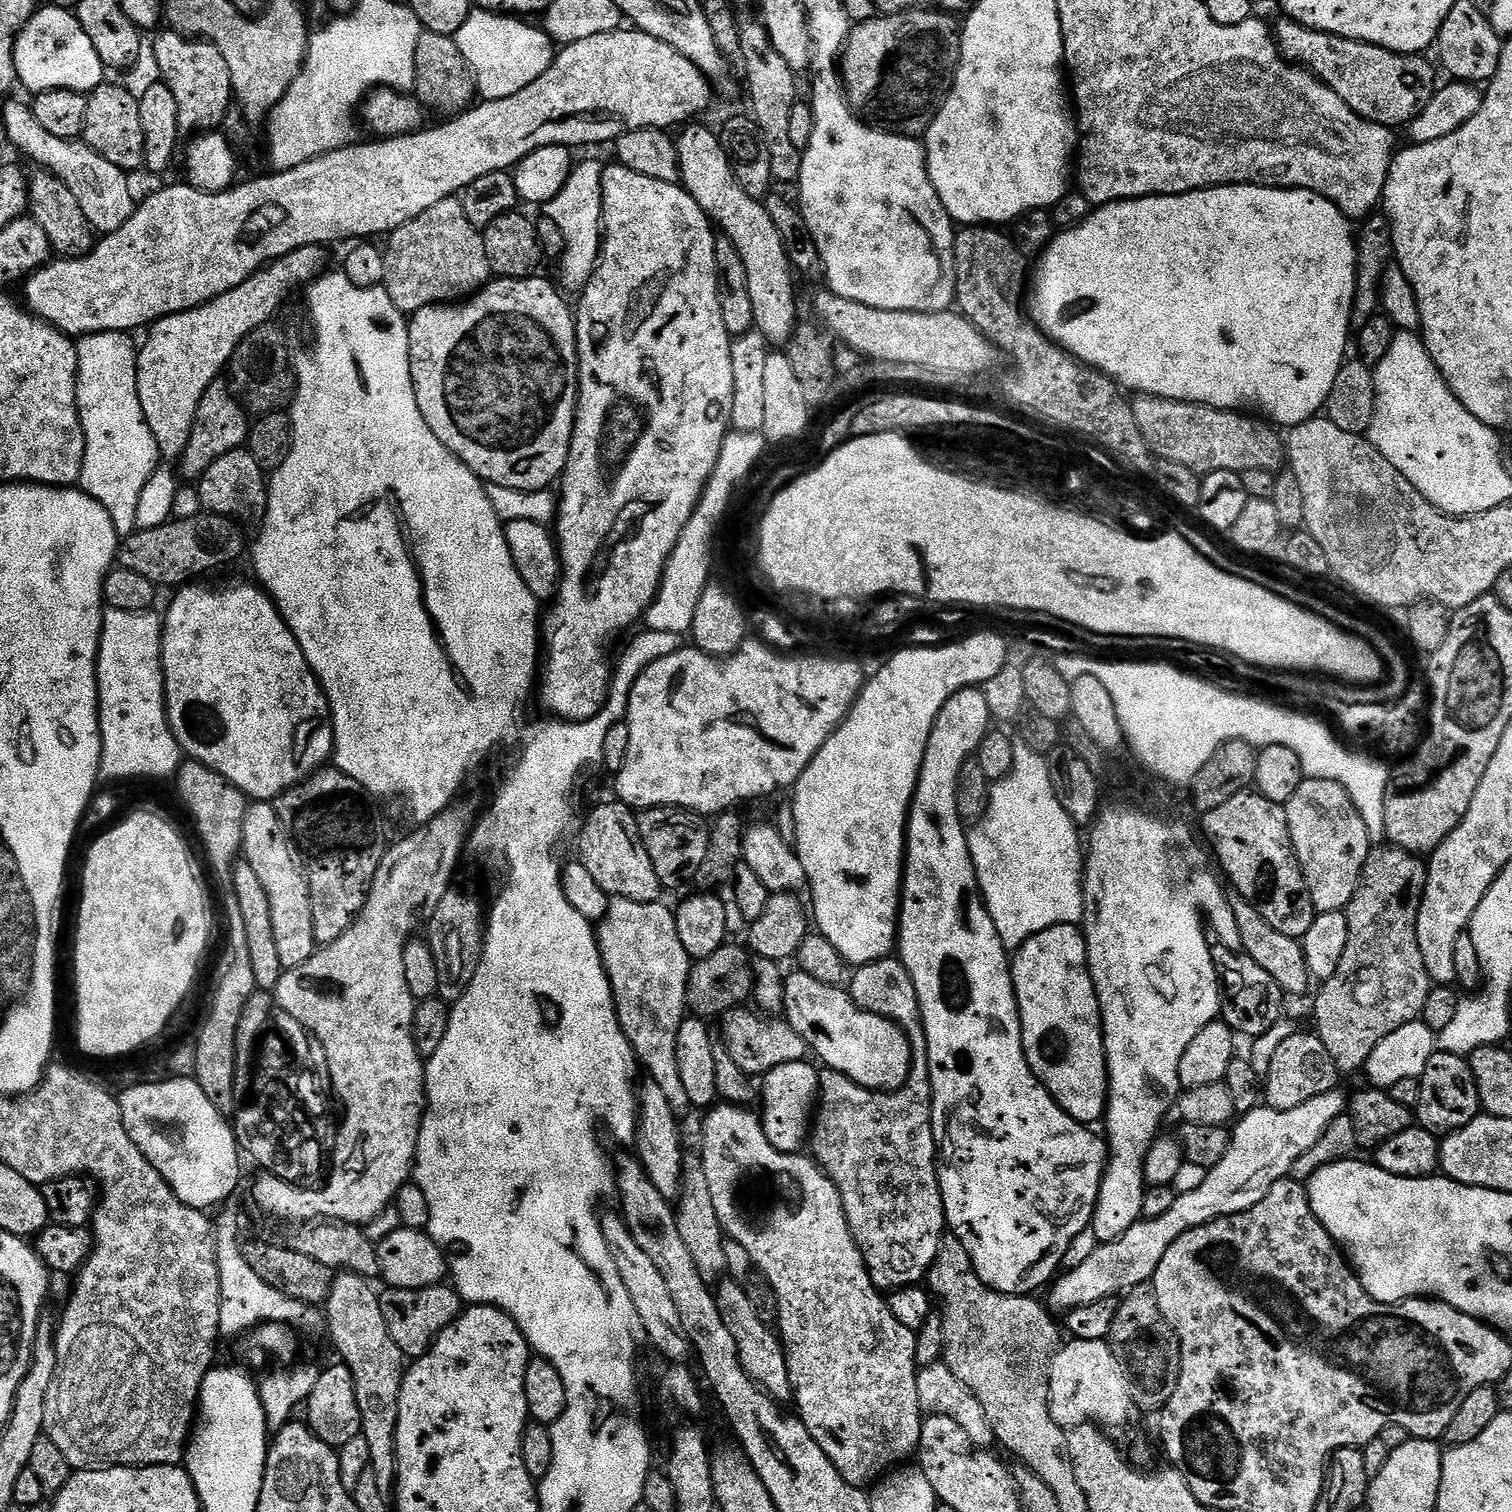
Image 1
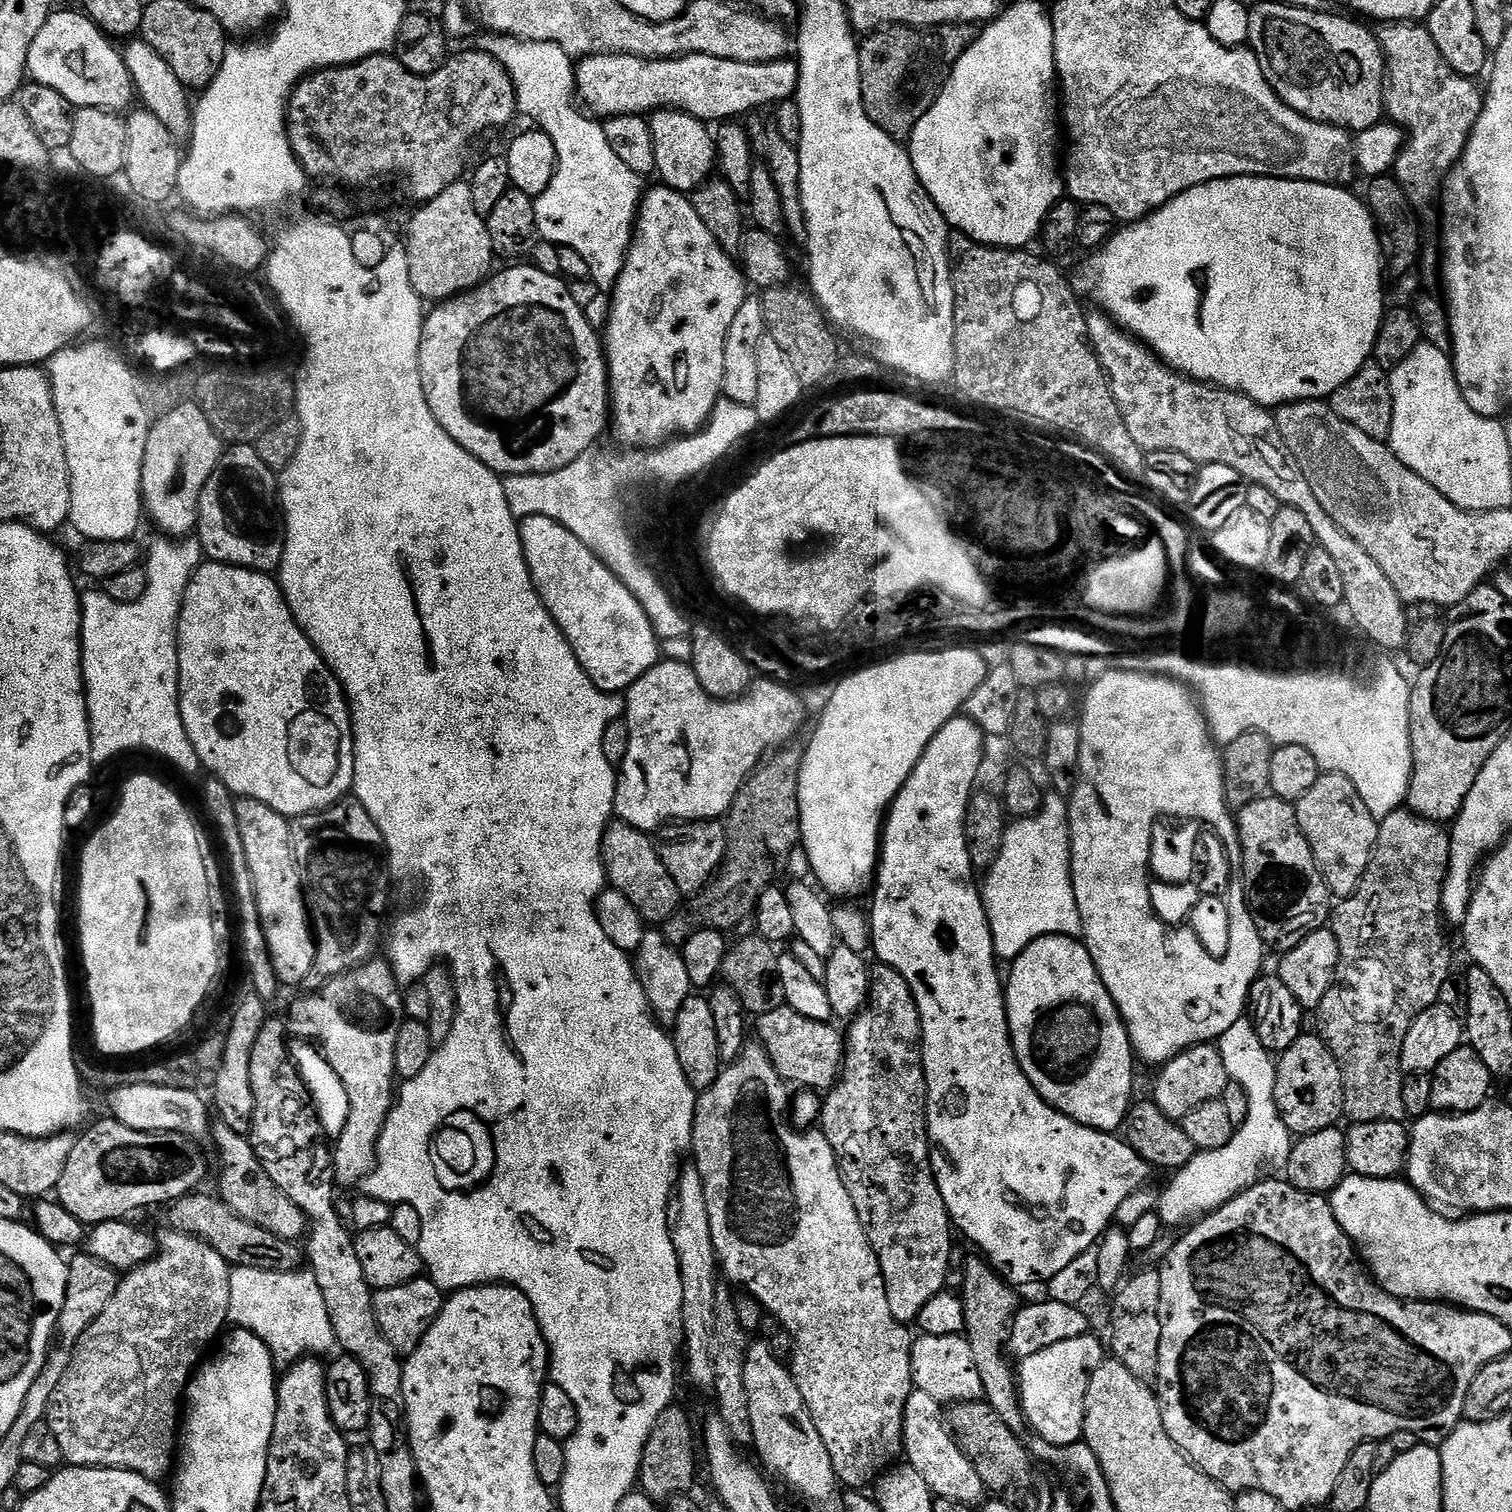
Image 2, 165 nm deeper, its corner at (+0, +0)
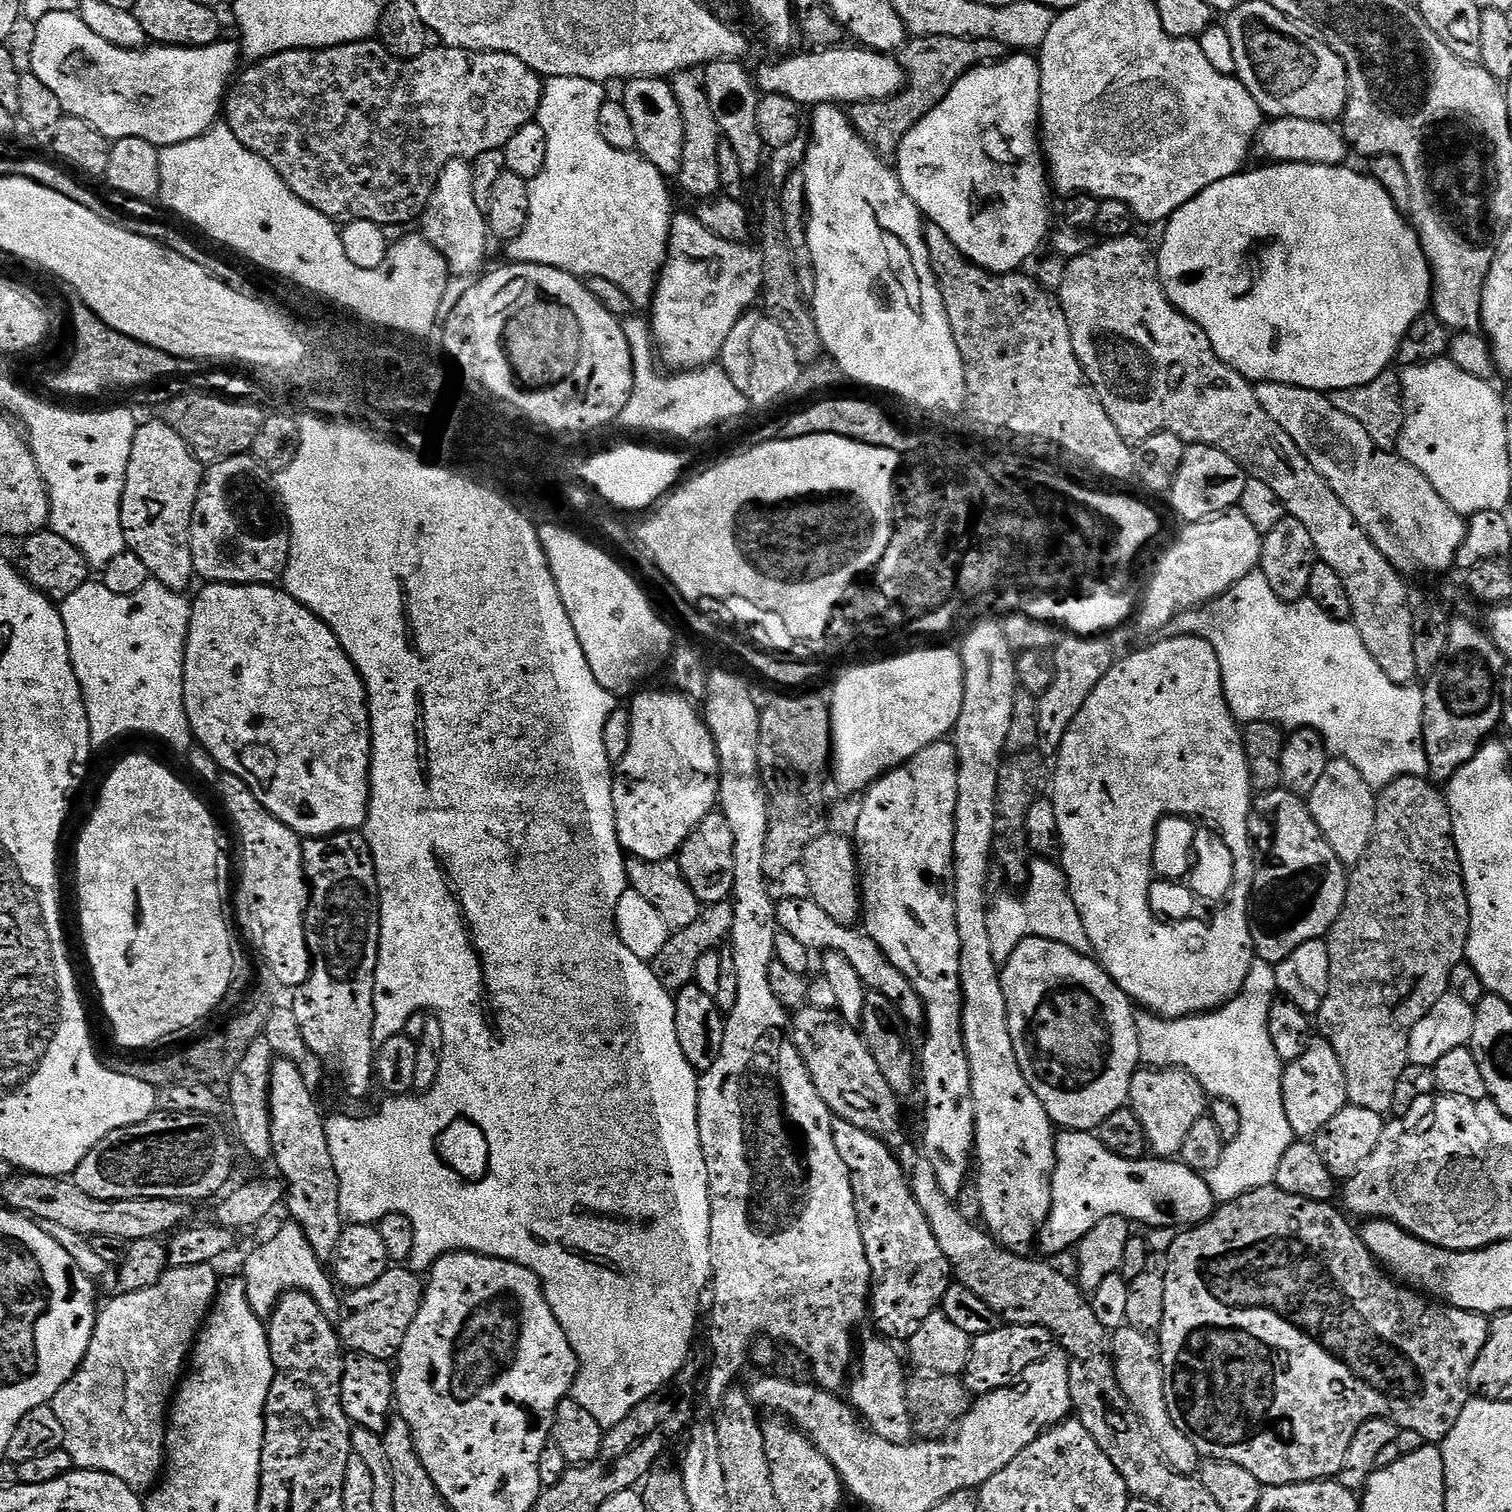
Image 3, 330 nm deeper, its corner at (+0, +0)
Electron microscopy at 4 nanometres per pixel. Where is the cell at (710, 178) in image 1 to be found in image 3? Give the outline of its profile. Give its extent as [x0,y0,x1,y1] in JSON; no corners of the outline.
[622,76,682,178]

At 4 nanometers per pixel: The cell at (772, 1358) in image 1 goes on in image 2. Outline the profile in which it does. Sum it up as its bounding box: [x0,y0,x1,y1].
[746,1343,838,1504]

